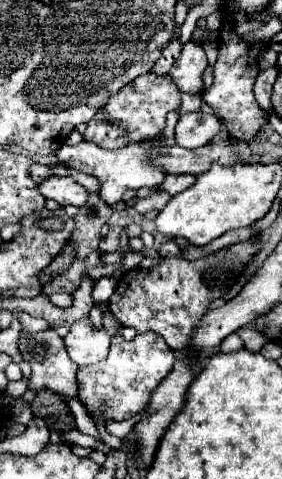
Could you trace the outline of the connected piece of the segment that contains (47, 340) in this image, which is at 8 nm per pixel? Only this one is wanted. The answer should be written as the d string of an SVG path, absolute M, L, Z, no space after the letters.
M44 330L44 332L20 332L18 338L18 348L24 360L30 362L32 366L32 378L30 378L30 388L34 388L36 392L42 388L50 388L54 392L58 392L60 396L76 396L76 370L78 366L68 358L66 350L64 350L64 342L62 338L54 332L54 330Z

